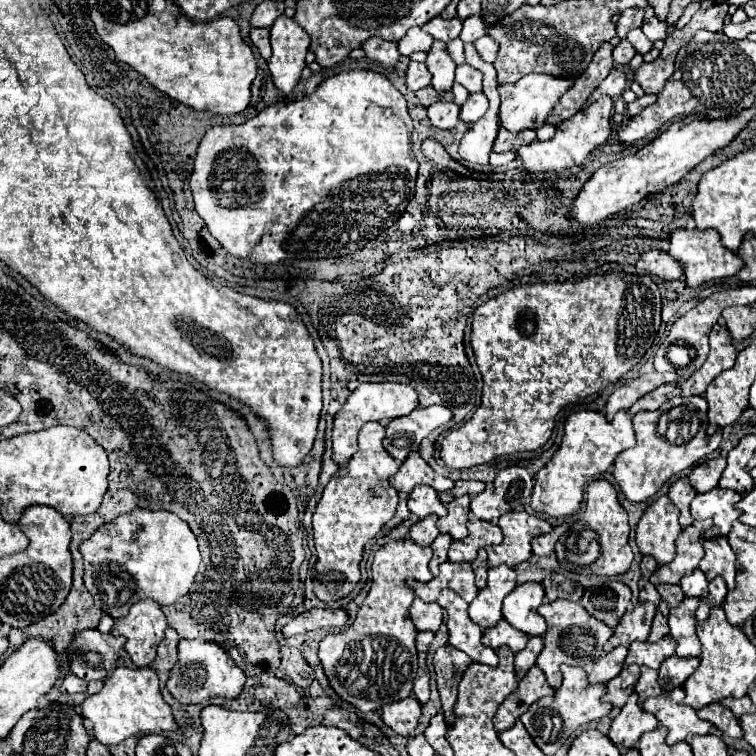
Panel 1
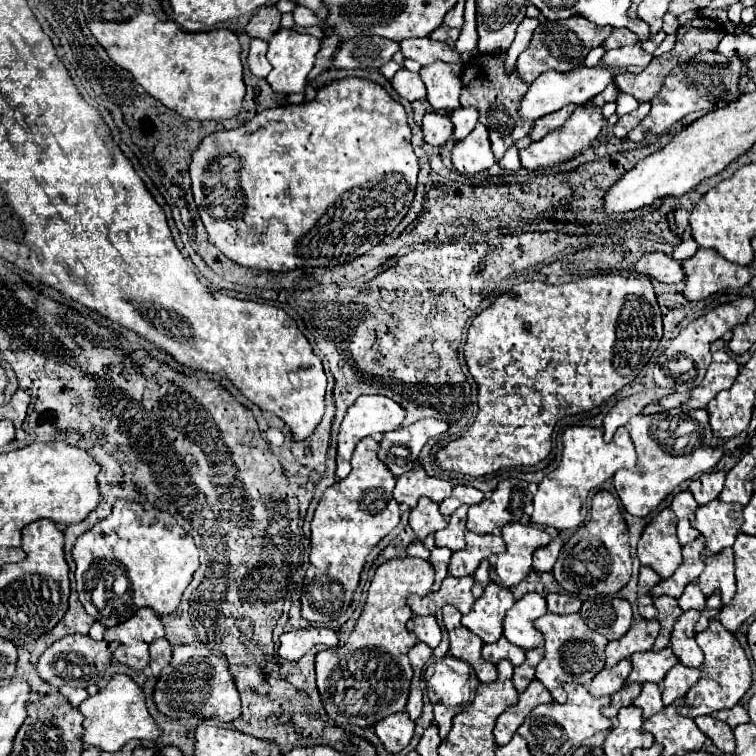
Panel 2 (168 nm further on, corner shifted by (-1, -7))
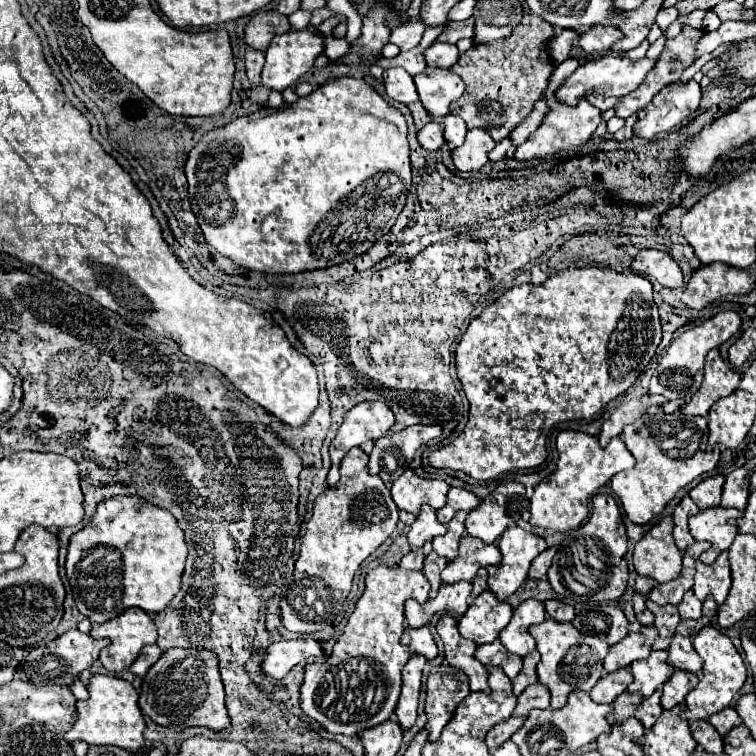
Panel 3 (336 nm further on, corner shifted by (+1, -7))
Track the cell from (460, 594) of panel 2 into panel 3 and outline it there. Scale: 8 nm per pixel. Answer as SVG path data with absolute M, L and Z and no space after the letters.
M468 581L442 585L438 591L438 597L444 601L444 611L464 615L468 609L470 591L472 591L472 583L468 583Z

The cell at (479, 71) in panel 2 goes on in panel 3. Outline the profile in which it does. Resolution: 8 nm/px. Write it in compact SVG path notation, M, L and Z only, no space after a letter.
M526 13L514 33L502 41L472 45L460 53L458 63L450 69L462 77L466 91L450 105L450 113L460 115L468 129L486 129L494 141L502 141L510 135L510 129L522 121L534 109L534 103L542 99L550 81L552 63L544 51L546 41L554 35L554 27L542 17Z

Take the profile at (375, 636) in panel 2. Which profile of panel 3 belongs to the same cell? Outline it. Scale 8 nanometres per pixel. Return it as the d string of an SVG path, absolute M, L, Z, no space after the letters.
M376 567L366 575L364 595L358 599L342 637L324 663L306 665L300 691L300 707L330 733L358 735L364 729L380 725L394 717L402 691L400 671L410 659L410 649L400 643L404 633L404 601L428 599L430 583L422 571L404 571L402 567Z

